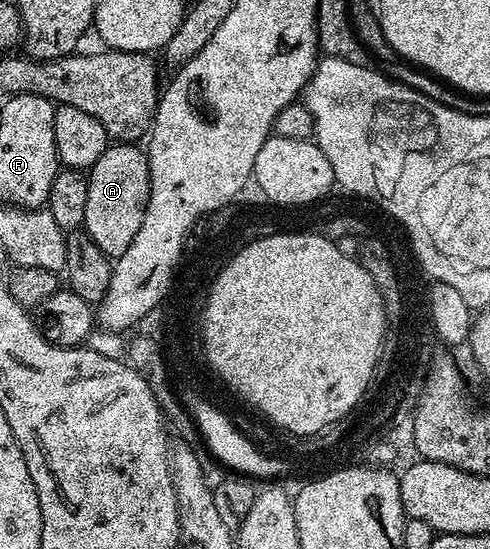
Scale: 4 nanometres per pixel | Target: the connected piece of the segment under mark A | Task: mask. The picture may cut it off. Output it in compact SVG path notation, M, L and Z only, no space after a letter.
M135 142L108 143L105 154L97 158L86 178L89 199L85 201L82 231L107 257L117 258L129 250L129 242L133 242L137 230L141 230L141 221L145 218L151 189L147 153Z

